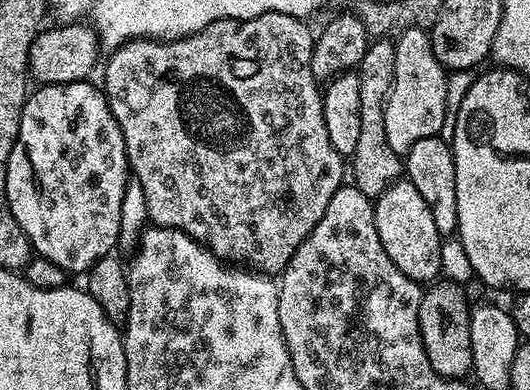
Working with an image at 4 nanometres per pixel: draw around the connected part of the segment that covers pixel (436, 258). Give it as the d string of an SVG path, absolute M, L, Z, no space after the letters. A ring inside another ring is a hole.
M399 178L373 201L373 205L376 234L380 234L380 242L384 250L388 250L388 258L392 258L392 262L396 262L398 269L408 278L419 282L437 281L438 271L442 268L444 238L436 230L432 210L428 210L428 202L420 198L420 190L416 190L410 180Z

